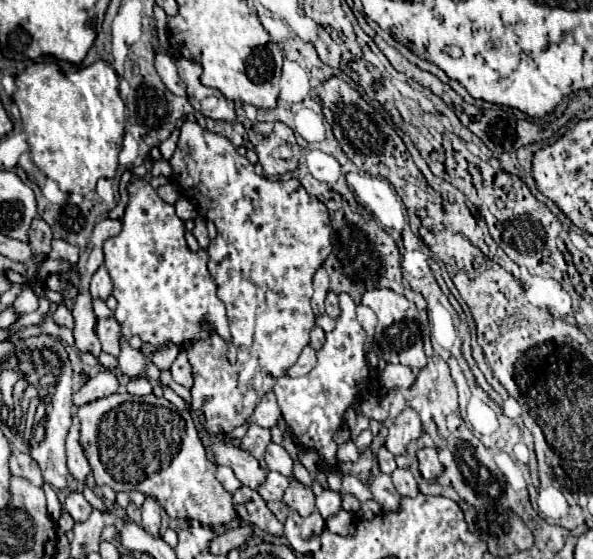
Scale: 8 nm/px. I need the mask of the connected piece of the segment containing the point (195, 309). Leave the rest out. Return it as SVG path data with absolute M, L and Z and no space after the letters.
M145 180L127 186L129 201L123 214L123 230L105 242L105 268L113 280L113 296L117 298L115 320L123 328L123 336L139 336L143 342L161 344L173 340L183 348L183 340L207 334L203 320L211 324L225 340L229 336L229 320L223 302L217 296L207 264L209 256L203 248L191 252L185 244L185 228L175 208L163 202L155 188Z

